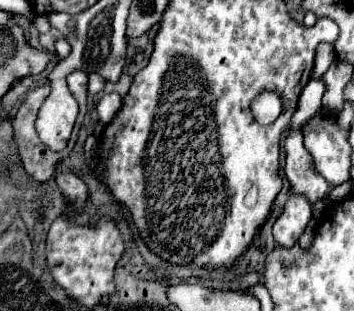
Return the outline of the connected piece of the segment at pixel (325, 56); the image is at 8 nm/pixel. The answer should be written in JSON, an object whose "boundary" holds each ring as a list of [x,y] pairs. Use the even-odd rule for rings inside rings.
{"boundary":[[[325,43],[319,45],[315,60],[314,67],[312,72],[312,77],[315,79],[321,78],[323,74],[328,70],[331,62],[335,59],[336,54],[335,50],[323,50],[325,48]]]}

